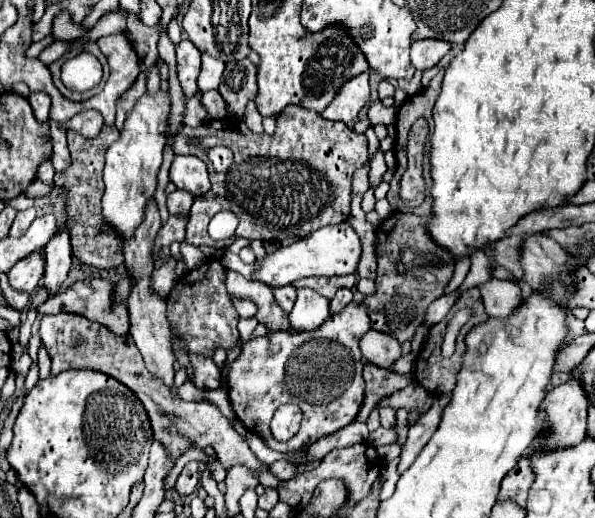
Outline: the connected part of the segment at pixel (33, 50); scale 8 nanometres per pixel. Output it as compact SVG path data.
M47 35L42 41L32 43L26 51L26 55L30 58L37 58L39 54L49 45L54 42L55 39L52 35Z

